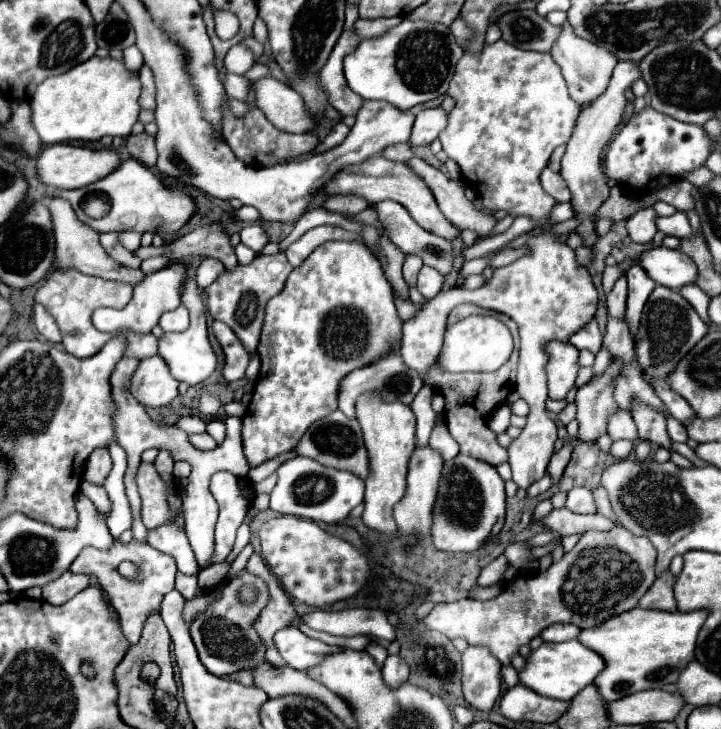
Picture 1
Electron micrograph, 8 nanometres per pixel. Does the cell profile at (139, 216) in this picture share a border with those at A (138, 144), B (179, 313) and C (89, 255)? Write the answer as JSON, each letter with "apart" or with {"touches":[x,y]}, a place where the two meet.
{"A":{"touches":[140,162]},"B":"apart","C":{"touches":[75,212]}}

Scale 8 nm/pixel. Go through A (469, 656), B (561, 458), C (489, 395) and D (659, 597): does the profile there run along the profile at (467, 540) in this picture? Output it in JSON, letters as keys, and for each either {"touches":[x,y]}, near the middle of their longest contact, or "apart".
{"A":"apart","B":"apart","C":{"touches":[477,459]},"D":"apart"}

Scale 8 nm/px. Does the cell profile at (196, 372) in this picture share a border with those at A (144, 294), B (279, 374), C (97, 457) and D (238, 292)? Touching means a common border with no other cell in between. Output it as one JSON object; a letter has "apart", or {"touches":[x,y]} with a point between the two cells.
{"A":{"touches":[181,291]},"B":"apart","C":"apart","D":{"touches":[204,299]}}

